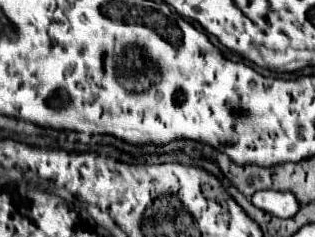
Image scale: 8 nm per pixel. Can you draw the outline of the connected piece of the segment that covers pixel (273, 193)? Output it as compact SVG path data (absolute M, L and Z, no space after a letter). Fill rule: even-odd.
M261 190L261 192L255 192L251 202L269 212L269 214L275 214L279 218L291 218L297 210L299 210L299 202L295 198L295 194L291 192L281 192L281 190Z

